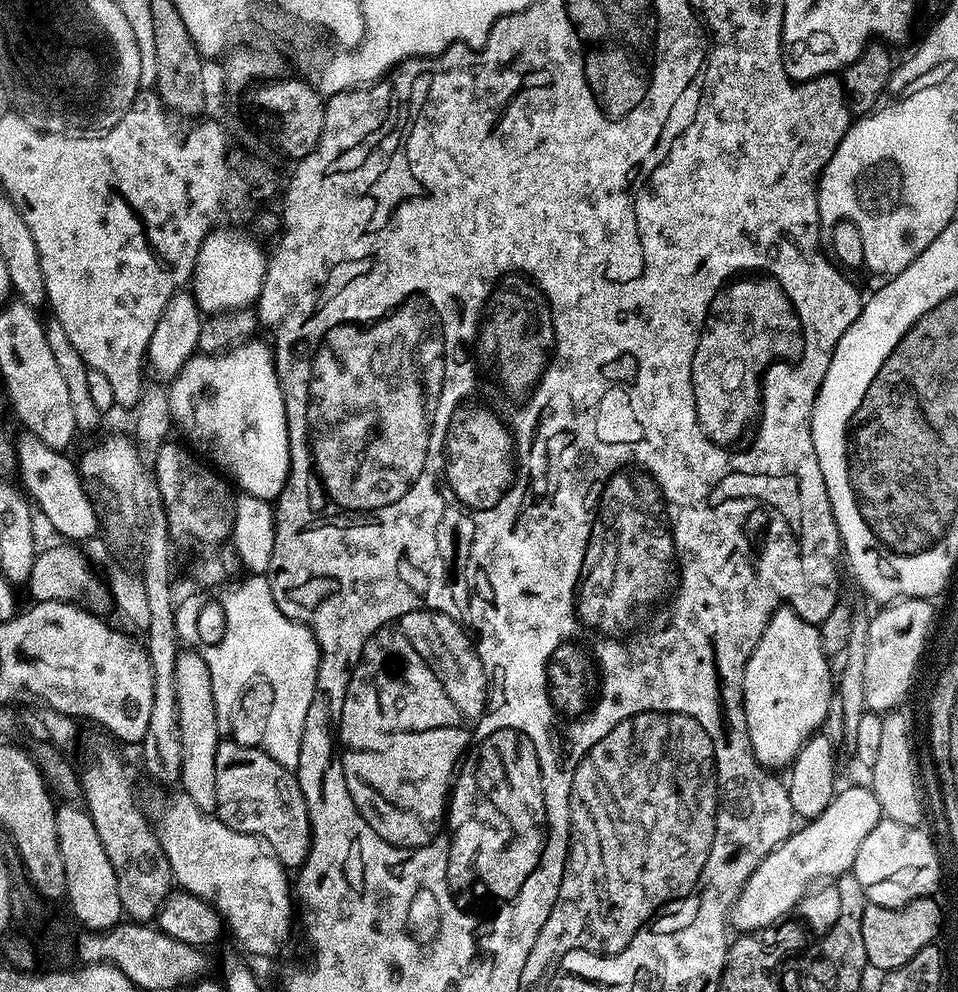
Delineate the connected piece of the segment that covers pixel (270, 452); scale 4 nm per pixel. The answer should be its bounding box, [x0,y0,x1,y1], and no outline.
[166,338,292,502]

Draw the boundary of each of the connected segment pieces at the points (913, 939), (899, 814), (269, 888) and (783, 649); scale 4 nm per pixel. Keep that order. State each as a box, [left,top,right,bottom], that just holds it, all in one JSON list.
[[862,899,940,970],[870,710,924,828],[154,790,294,956],[744,608,834,769]]

